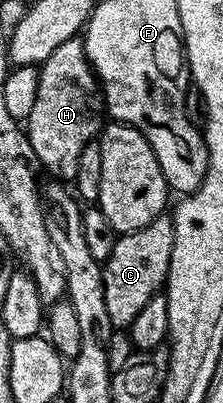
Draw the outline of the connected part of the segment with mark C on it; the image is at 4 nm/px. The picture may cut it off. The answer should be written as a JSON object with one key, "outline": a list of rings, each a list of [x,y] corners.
{"outline":[[[162,212],[151,224],[118,237],[115,248],[111,248],[111,256],[101,268],[103,301],[107,304],[107,316],[111,316],[111,324],[114,328],[129,327],[135,320],[135,316],[139,316],[139,312],[143,312],[147,300],[151,300],[156,294],[162,293],[165,281],[169,279],[171,248],[175,248],[175,228],[173,227],[172,217],[165,212]]]}

